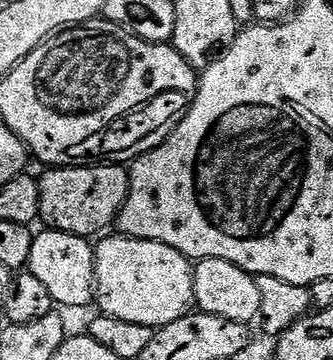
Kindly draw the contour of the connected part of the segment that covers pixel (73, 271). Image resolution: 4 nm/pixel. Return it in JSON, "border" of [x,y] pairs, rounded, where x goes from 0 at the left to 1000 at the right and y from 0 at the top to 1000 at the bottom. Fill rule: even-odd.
{"border":[[[117,642],[96,672],[96,706],[84,750],[156,817],[165,847],[198,856],[258,856],[288,833],[288,728],[282,725],[285,681],[255,656],[168,644]]]}

